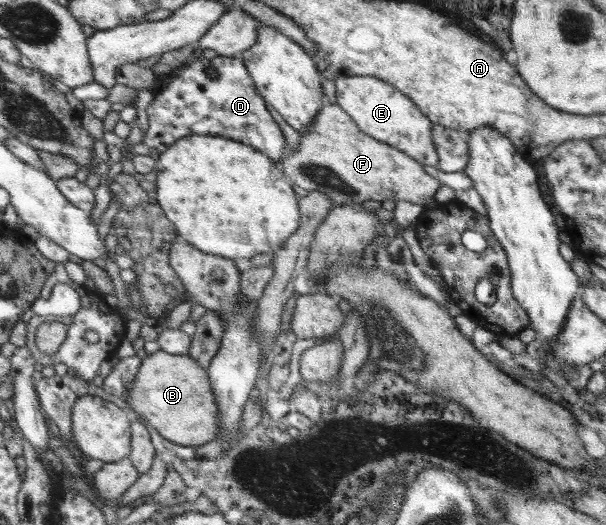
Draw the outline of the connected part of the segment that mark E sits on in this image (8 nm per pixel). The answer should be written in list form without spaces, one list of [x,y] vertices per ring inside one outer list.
[[[345,76],[335,81],[337,104],[345,110],[365,134],[379,142],[397,147],[422,165],[436,167],[439,152],[433,139],[433,122],[416,105],[391,83],[373,76]]]

